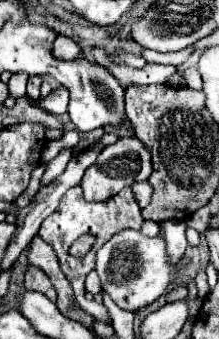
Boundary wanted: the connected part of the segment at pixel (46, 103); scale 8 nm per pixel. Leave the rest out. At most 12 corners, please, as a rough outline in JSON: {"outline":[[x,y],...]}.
{"outline":[[66,87],[54,89],[46,99],[40,99],[44,111],[66,113],[68,95]]}

